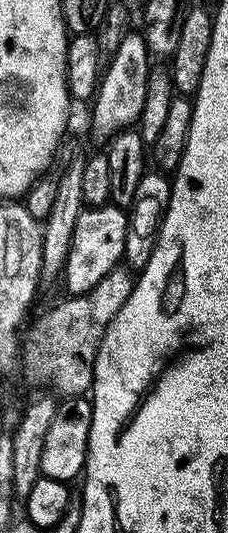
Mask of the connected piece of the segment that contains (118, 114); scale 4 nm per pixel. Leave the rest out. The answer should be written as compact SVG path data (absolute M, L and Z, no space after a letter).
M127 34L120 42L120 46L116 46L109 60L96 87L90 118L91 137L95 141L103 140L103 142L129 129L137 121L140 110L144 108L146 79L150 77L152 71L150 65L152 58L146 50L146 39L141 34Z

